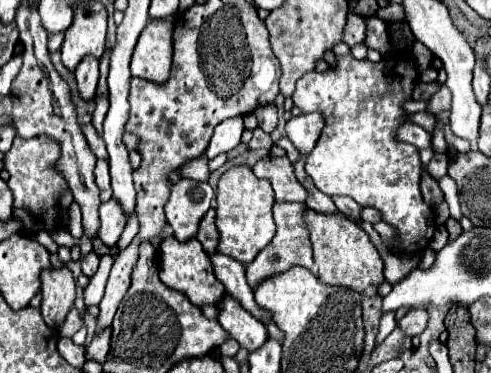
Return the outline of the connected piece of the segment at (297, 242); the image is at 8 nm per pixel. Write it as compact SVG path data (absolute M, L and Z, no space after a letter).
M282 201L282 203L274 203L274 221L276 221L276 235L274 239L256 255L256 259L246 267L246 281L252 289L256 289L264 279L274 277L278 273L288 271L294 265L306 267L306 269L314 269L314 261L312 261L312 247L310 247L310 239L308 239L308 229L304 223L304 211L306 211L306 203L290 203L290 201Z

